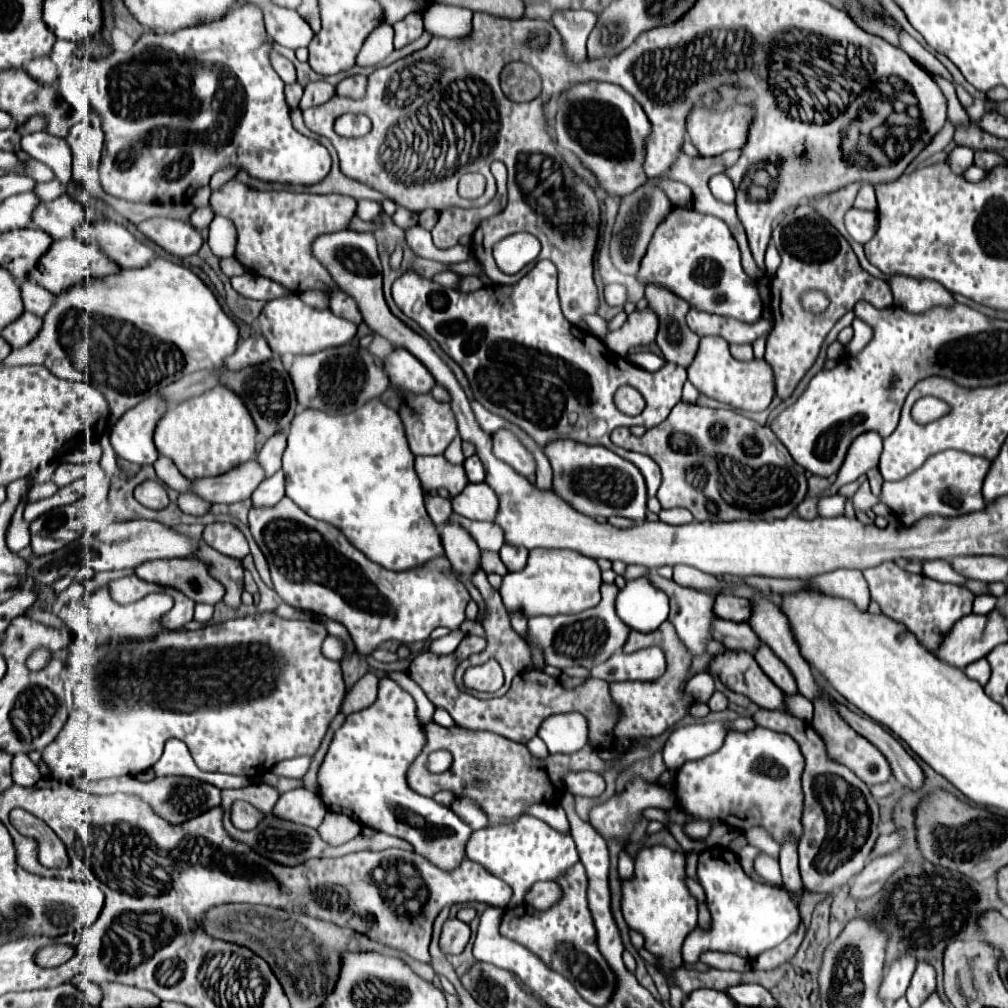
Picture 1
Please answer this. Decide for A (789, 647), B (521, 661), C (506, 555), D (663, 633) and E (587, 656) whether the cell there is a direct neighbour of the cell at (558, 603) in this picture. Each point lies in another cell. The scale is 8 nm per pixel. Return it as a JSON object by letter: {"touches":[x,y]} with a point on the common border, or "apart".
{"A":"apart","B":{"touches":[502,601]},"C":{"touches":[523,567]},"D":"apart","E":{"touches":[571,613]}}

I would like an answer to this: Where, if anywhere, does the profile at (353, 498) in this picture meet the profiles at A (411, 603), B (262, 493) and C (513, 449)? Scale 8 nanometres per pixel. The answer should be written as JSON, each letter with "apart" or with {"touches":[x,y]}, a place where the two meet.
{"A":{"touches":[355,546]},"B":{"touches":[284,481]},"C":"apart"}

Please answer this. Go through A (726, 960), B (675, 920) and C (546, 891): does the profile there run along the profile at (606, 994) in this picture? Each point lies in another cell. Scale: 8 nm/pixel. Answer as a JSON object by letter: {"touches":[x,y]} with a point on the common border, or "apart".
{"A":"apart","B":"apart","C":{"touches":[553,905]}}

